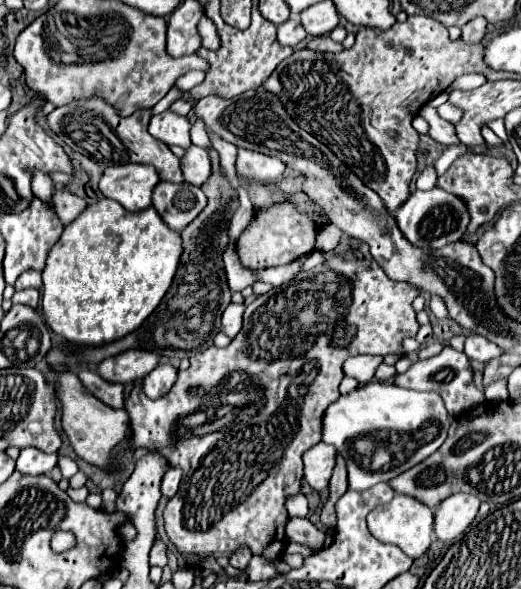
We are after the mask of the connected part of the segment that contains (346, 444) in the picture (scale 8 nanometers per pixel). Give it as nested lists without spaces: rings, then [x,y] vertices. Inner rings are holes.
[[[372,381],[366,383],[364,387],[358,387],[356,391],[342,395],[336,403],[332,403],[322,419],[322,441],[332,443],[336,451],[346,459],[348,463],[348,489],[368,489],[380,481],[390,481],[392,477],[404,473],[416,463],[402,463],[400,467],[392,467],[388,471],[368,471],[362,467],[362,463],[356,459],[356,439],[374,431],[396,431],[396,419],[392,417],[406,417],[406,433],[416,433],[422,425],[428,421],[428,445],[424,447],[426,453],[424,457],[432,455],[446,439],[448,427],[450,427],[450,417],[444,407],[444,401],[436,393],[422,393],[422,391],[412,391],[412,389],[402,389],[392,385],[390,381],[380,383]]]

